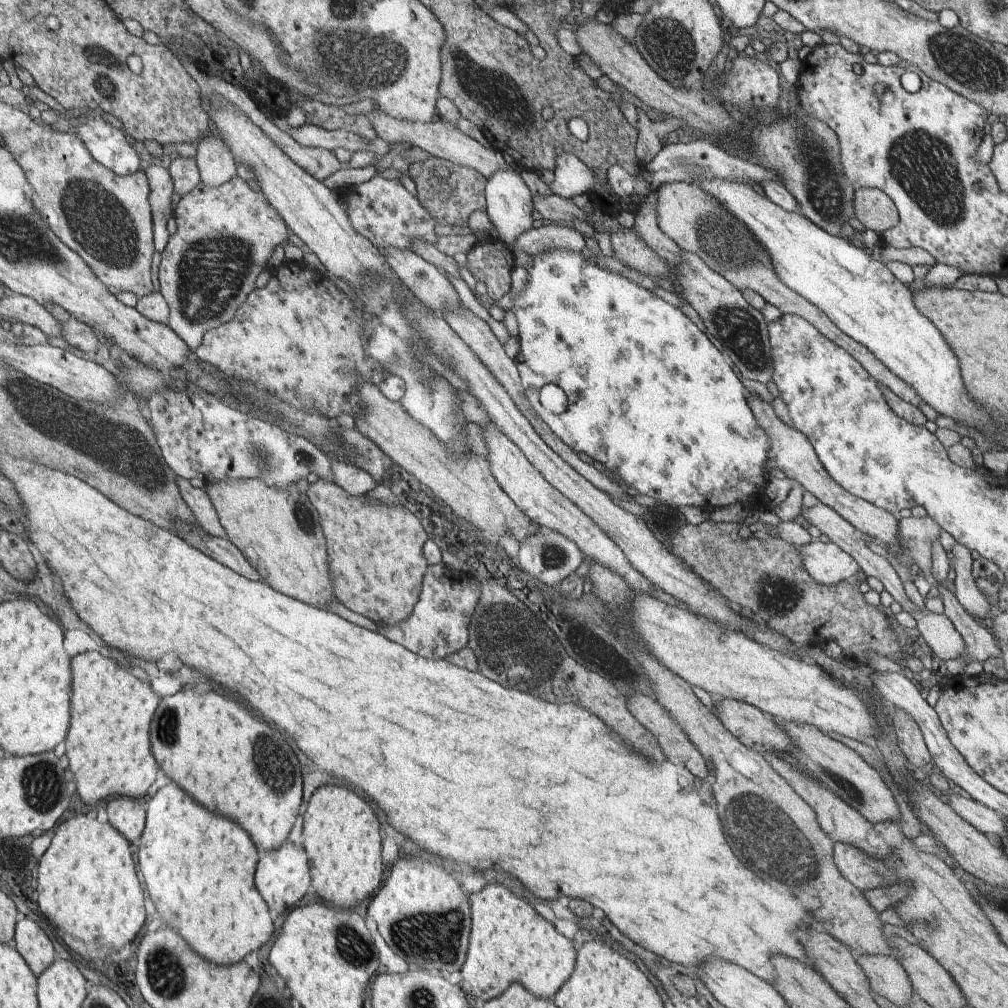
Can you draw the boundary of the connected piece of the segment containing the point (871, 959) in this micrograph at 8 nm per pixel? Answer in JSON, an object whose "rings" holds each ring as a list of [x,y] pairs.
{"rings":[[[855,955],[856,962],[861,966],[862,972],[868,977],[871,990],[879,993],[898,1006],[906,1006],[910,997],[916,996],[909,983],[906,971],[892,955]]]}

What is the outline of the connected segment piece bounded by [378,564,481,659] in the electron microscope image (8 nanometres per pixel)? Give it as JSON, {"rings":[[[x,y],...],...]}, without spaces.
{"rings":[[[444,564],[429,565],[428,572],[424,576],[420,600],[417,602],[413,614],[396,626],[378,625],[378,632],[381,632],[392,642],[401,644],[429,659],[445,659],[449,654],[466,647],[469,641],[469,622],[479,601],[481,584],[473,576],[466,576],[466,574],[458,574],[454,578],[452,571],[453,569],[447,569]]]}

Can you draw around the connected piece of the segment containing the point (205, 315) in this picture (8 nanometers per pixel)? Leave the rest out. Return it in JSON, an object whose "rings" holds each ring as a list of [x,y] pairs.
{"rings":[[[238,176],[231,178],[227,183],[221,184],[216,188],[210,188],[202,182],[198,183],[192,192],[185,194],[177,202],[173,215],[176,219],[177,230],[174,235],[169,236],[167,245],[161,251],[161,260],[158,270],[160,292],[169,306],[168,325],[187,342],[188,346],[195,350],[203,344],[203,338],[208,330],[232,320],[234,313],[245,304],[249,294],[254,290],[254,282],[256,282],[256,278],[258,278],[258,272],[264,270],[264,264],[273,256],[273,250],[276,249],[278,245],[286,243],[288,238],[290,238],[290,226],[286,224],[286,219],[282,218],[278,210],[274,210],[274,207],[270,206],[270,201],[266,198],[266,195],[262,194],[260,191],[254,192],[254,190],[251,190],[248,187],[248,183],[243,182]]]}

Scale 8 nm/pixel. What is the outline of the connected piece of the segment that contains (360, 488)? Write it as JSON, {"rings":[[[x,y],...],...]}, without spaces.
{"rings":[[[331,459],[331,467],[335,472],[335,484],[342,487],[349,495],[364,497],[376,485],[370,474],[353,464]]]}

